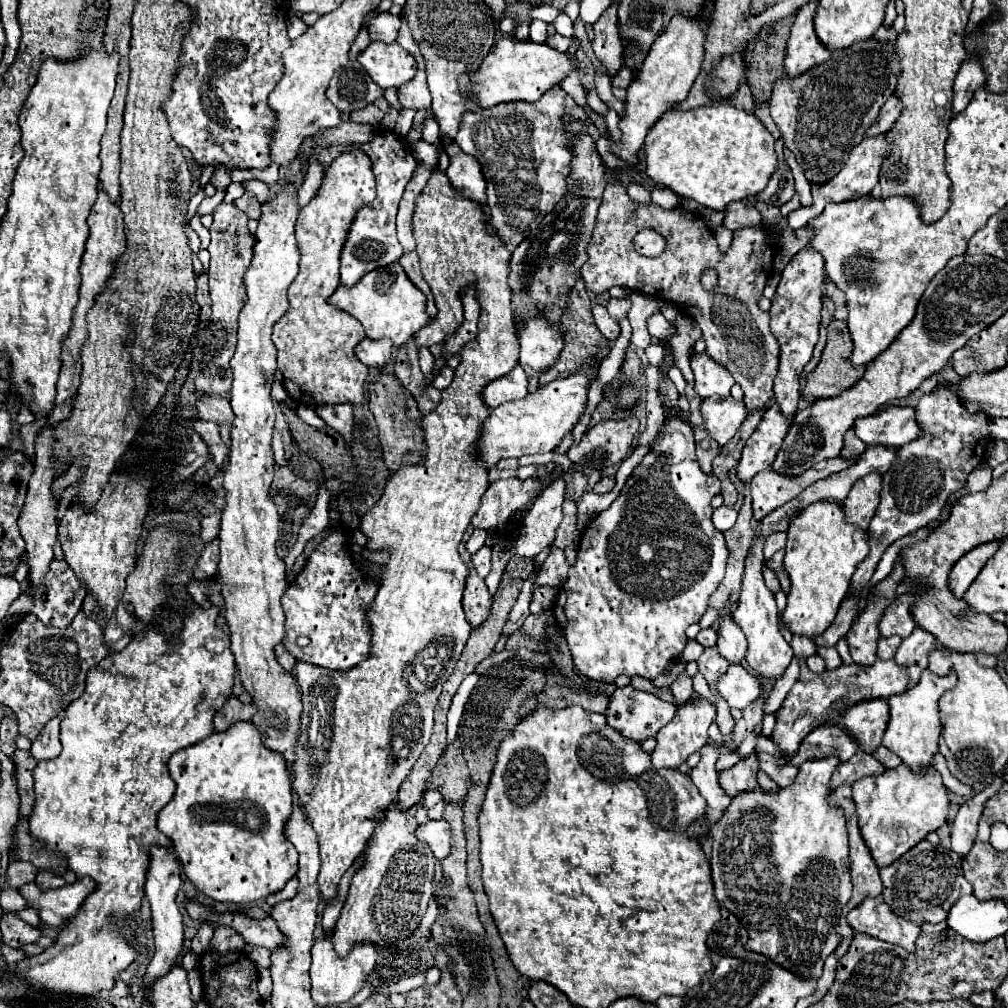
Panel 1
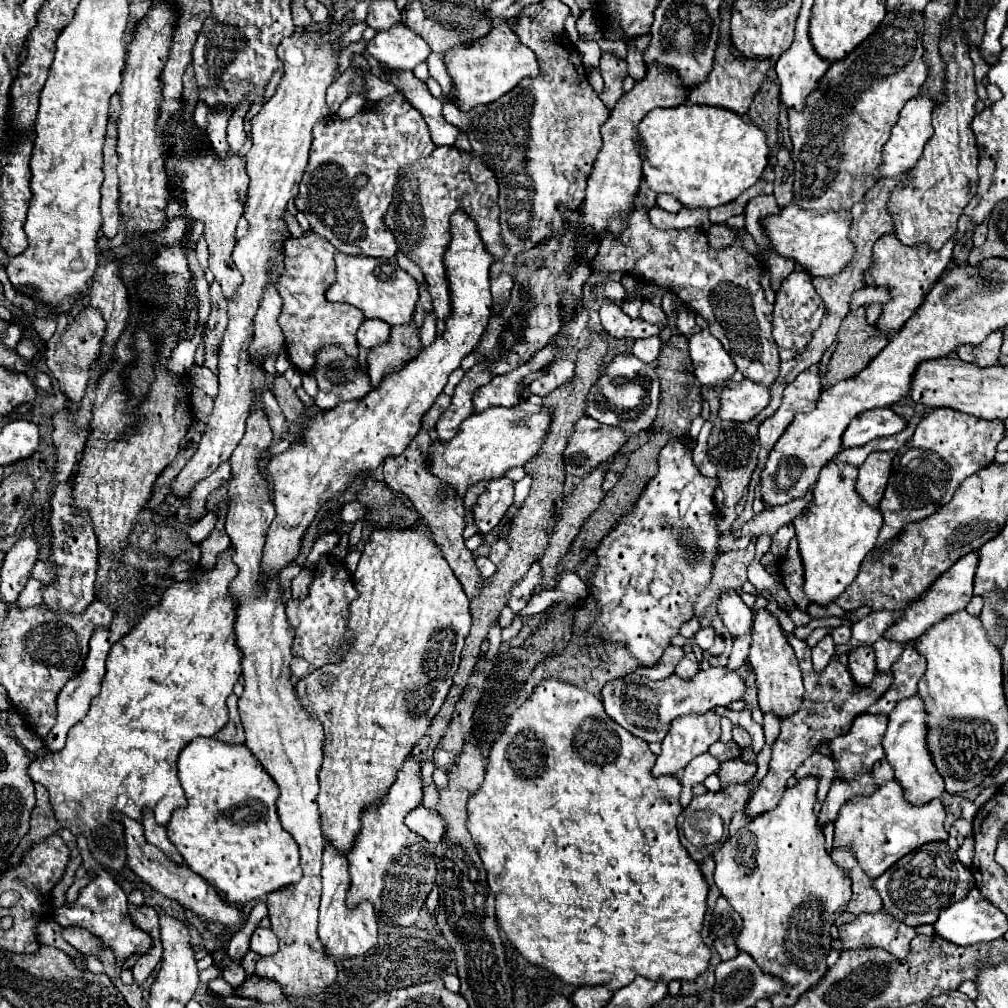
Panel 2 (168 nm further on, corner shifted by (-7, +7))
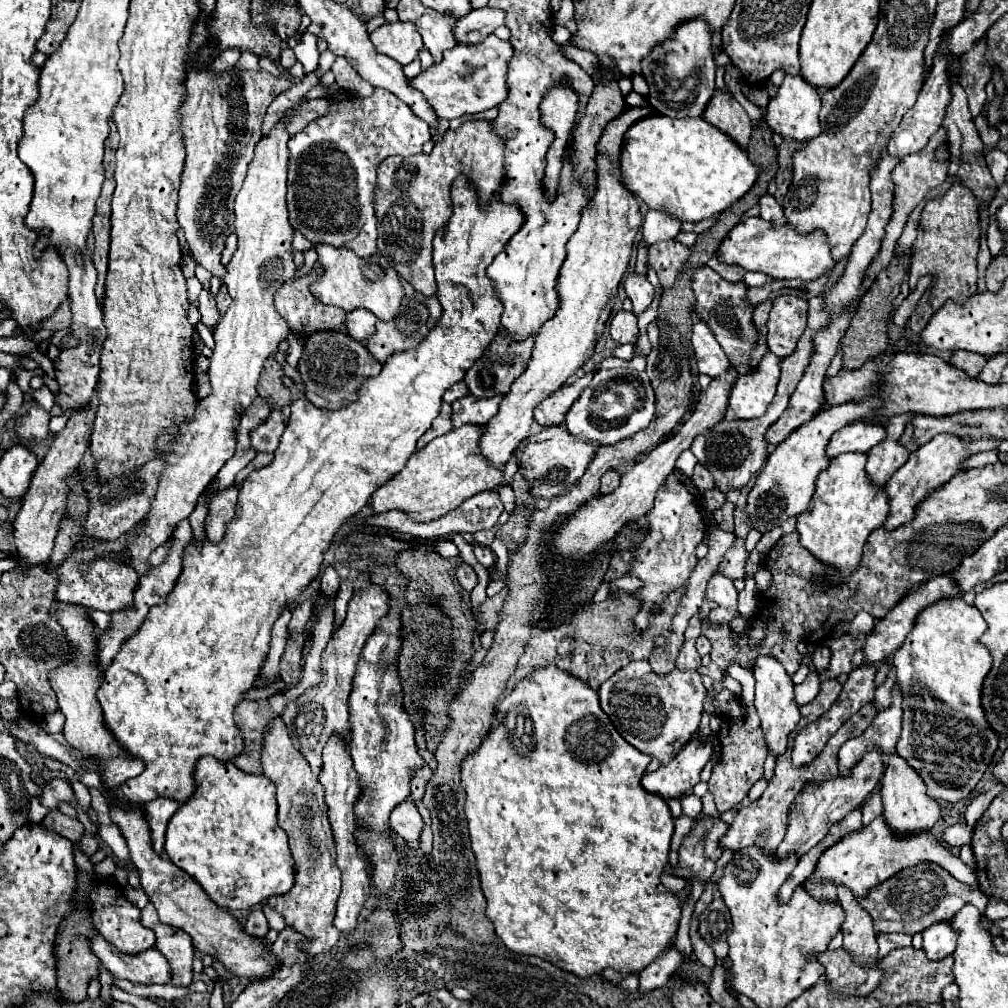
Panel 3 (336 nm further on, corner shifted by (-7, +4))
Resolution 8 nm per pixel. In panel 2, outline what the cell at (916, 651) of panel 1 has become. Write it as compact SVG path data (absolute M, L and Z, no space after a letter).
M905 644L901 658L895 662L891 672L893 672L891 688L885 692L885 696L881 696L881 700L871 704L865 710L865 714L889 716L889 712L893 712L893 708L897 706L897 700L915 696L917 682L925 674L925 658L921 658L921 654L915 652L913 644Z

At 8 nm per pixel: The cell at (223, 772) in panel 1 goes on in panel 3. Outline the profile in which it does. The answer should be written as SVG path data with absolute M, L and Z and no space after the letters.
M205 755L197 761L193 779L197 783L191 799L183 803L171 817L165 835L165 851L169 859L189 873L223 909L251 909L271 895L287 893L295 885L295 867L289 853L287 835L277 825L275 783L265 775L251 775L239 771L231 761L217 763L215 757Z

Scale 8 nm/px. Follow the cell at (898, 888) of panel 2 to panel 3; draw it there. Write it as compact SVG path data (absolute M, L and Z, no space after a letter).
M923 861L899 871L885 883L873 887L861 899L861 905L873 917L873 927L877 933L881 931L881 933L907 933L907 935L921 933L937 921L953 919L953 915L965 903L973 903L983 913L989 899L985 895L971 893L965 883L957 881L949 871L945 871L941 865L933 861Z

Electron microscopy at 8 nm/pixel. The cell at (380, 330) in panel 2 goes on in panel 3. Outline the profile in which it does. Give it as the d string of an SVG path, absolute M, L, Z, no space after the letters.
M351 311L351 313L347 313L345 327L355 341L365 343L375 333L377 321L379 319L371 311Z

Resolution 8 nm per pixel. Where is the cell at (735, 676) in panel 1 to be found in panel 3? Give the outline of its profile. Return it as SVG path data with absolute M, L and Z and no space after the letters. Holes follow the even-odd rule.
M633 661L601 685L599 699L601 709L609 715L625 741L639 751L657 757L659 763L667 763L697 731L707 689L697 671L673 669L667 675L657 675L647 661ZM661 707L665 711L665 721L661 721Z

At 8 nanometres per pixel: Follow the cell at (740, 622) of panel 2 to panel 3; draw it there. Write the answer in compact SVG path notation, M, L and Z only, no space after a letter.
M713 575L707 585L707 599L717 603L725 609L737 609L737 589L731 579L725 579L723 575Z

